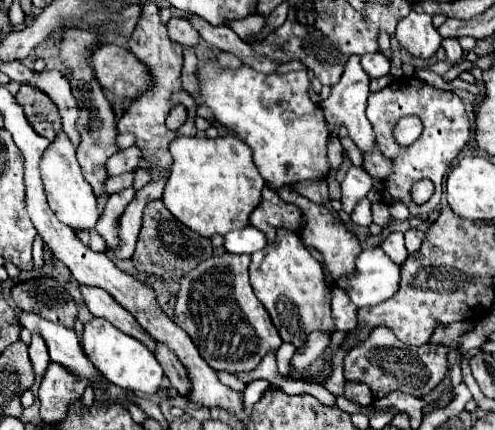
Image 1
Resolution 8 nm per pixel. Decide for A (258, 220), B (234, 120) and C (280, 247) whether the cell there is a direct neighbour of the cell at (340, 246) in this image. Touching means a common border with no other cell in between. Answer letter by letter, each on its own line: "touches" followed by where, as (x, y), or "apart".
A: touches (289, 201)
B: touches (284, 185)
C: touches (301, 238)

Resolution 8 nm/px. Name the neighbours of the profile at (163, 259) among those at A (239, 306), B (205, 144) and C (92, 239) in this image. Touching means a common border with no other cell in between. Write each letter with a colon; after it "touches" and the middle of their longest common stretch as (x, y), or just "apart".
A: touches (190, 270)
B: touches (181, 222)
C: apart

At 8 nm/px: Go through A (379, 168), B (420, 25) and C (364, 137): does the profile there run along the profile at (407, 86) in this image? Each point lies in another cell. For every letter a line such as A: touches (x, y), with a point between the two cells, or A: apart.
A: touches (388, 158)
B: apart
C: touches (369, 120)

